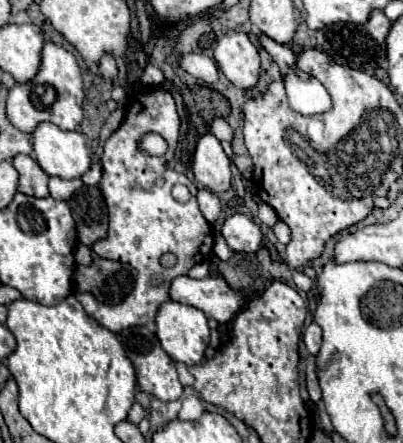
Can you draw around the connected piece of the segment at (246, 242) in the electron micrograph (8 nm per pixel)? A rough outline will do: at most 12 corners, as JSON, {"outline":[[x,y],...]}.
{"outline":[[232,215],[220,231],[232,251],[256,253],[260,227],[246,215]]}

